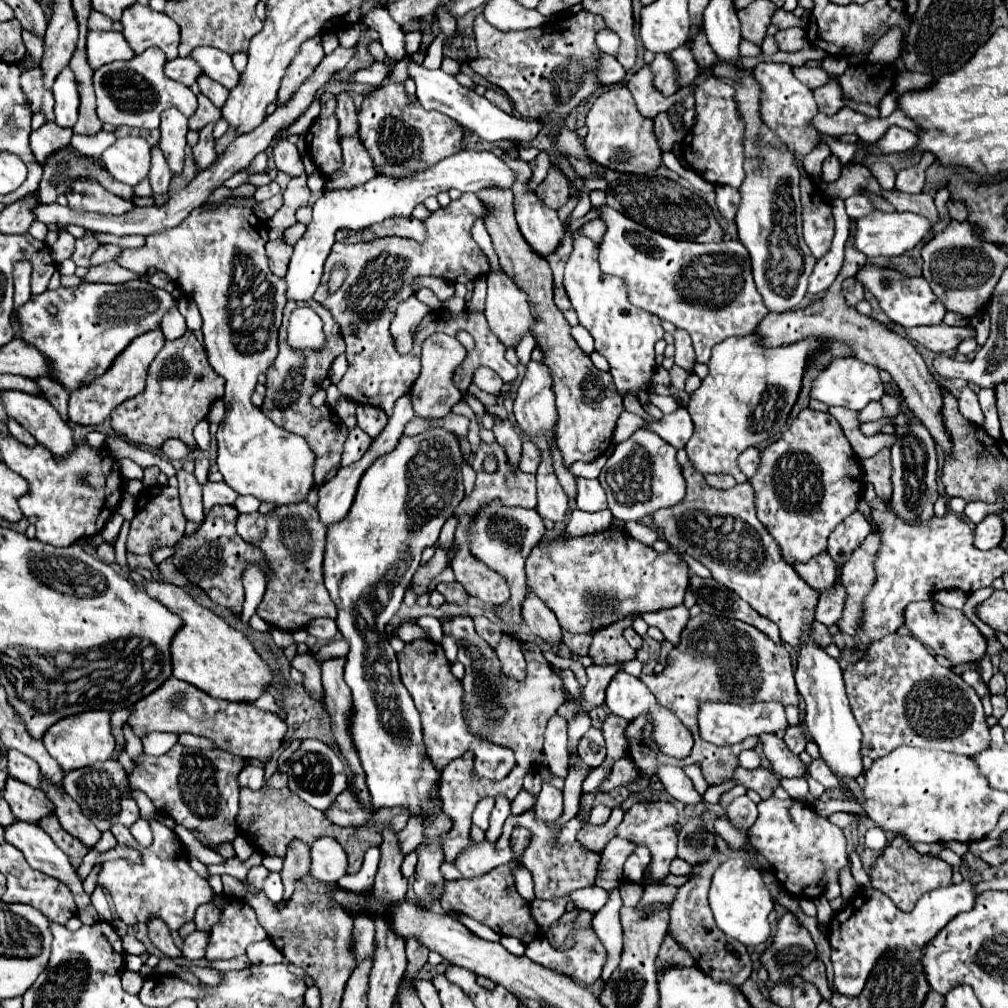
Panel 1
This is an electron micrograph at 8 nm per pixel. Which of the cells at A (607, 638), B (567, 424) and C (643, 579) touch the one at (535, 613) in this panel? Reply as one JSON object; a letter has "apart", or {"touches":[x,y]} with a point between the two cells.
{"A":"apart","B":"apart","C":{"touches":[545,605]}}

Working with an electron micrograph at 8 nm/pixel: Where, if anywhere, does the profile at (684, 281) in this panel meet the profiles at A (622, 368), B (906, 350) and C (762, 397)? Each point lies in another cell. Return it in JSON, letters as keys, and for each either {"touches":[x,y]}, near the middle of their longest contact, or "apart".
{"A":{"touches":[625,285]},"B":{"touches":[759,321]},"C":{"touches":[724,340]}}

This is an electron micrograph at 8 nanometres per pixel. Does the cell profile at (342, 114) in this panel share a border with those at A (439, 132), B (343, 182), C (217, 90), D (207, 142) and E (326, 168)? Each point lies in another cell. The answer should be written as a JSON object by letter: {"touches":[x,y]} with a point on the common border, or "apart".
{"A":{"touches":[357,122]},"B":{"touches":[348,136]},"C":"apart","D":"apart","E":{"touches":[337,127]}}

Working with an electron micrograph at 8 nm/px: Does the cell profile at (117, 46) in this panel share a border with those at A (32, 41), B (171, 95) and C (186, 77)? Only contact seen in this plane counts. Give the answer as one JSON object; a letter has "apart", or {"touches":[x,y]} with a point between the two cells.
{"A":"apart","B":{"touches":[114,60]},"C":"apart"}

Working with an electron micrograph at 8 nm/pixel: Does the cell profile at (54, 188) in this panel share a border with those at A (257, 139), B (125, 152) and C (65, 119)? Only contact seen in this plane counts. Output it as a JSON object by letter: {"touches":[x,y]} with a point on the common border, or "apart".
{"A":{"touches":[46,203]},"B":{"touches":[112,175]},"C":"apart"}

